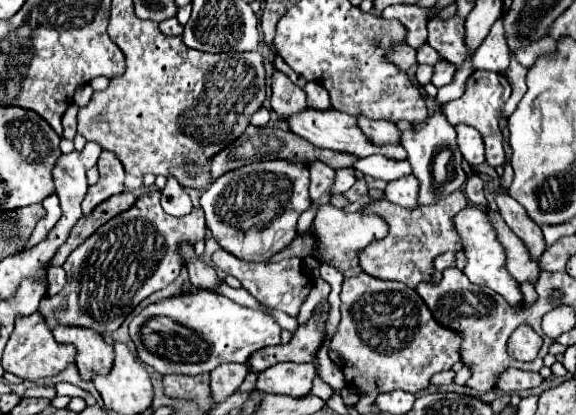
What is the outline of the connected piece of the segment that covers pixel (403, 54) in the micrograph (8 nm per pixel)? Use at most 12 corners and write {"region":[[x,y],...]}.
{"region":[[406,44],[396,46],[388,58],[408,70],[416,64],[416,50]]}

